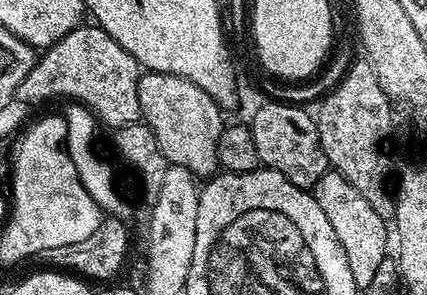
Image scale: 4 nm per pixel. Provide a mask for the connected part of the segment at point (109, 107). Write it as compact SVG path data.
M99 26L88 27L75 28L56 44L43 49L30 74L26 74L20 83L19 99L28 104L40 104L51 96L69 96L66 97L69 101L83 104L101 125L109 124L109 129L137 123L141 119L138 90L142 75L140 63Z

